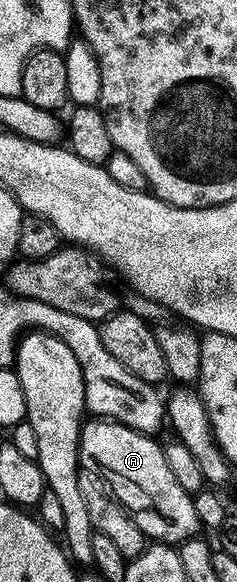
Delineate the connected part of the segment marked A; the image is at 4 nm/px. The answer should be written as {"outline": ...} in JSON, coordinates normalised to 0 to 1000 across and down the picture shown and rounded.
{"outline":[[[380,720],[346,732],[342,804],[388,809],[388,816],[422,816],[464,852],[544,881],[574,905],[591,905],[591,912],[608,912],[637,931],[751,940],[772,930],[806,930],[814,923],[840,921],[844,900],[819,869],[823,856],[743,830],[700,787],[700,773],[667,761],[654,753],[612,751],[603,744],[557,741],[485,723]]]}

